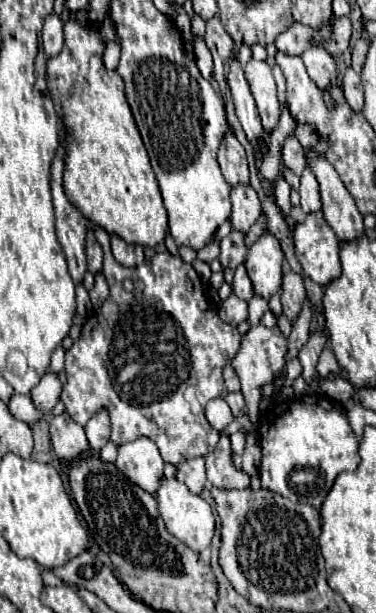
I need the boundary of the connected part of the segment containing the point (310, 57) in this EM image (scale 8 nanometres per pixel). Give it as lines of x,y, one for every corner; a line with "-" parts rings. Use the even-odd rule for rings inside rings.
307,48
303,54
303,64
307,68
307,74
311,76
311,80
315,80
315,84
319,88
329,86
335,80
337,74
337,66
335,60
321,48

